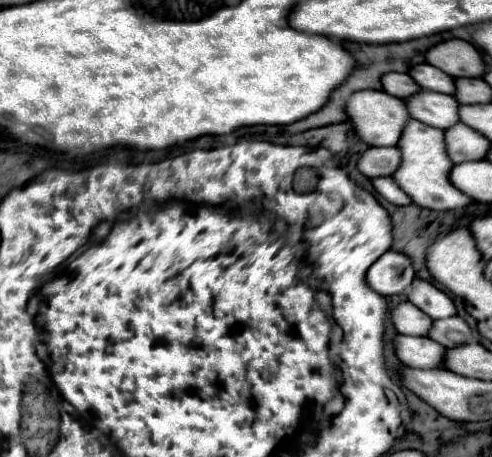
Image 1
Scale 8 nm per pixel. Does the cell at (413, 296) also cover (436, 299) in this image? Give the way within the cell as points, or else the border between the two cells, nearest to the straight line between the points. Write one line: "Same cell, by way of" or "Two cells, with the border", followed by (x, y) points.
Same cell, by way of (431, 293)

